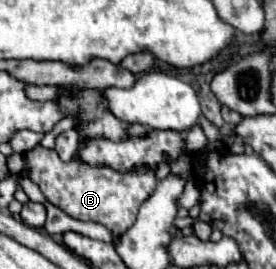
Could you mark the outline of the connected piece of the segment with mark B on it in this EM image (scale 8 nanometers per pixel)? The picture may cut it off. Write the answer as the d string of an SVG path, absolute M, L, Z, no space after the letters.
M41 145L25 153L25 169L29 171L29 179L39 185L49 203L53 203L73 219L105 225L115 239L129 227L133 227L141 203L155 191L157 185L155 171L151 167L141 165L133 171L117 171L107 165L89 165L77 155L69 163L65 163L59 159L55 149L45 149Z

